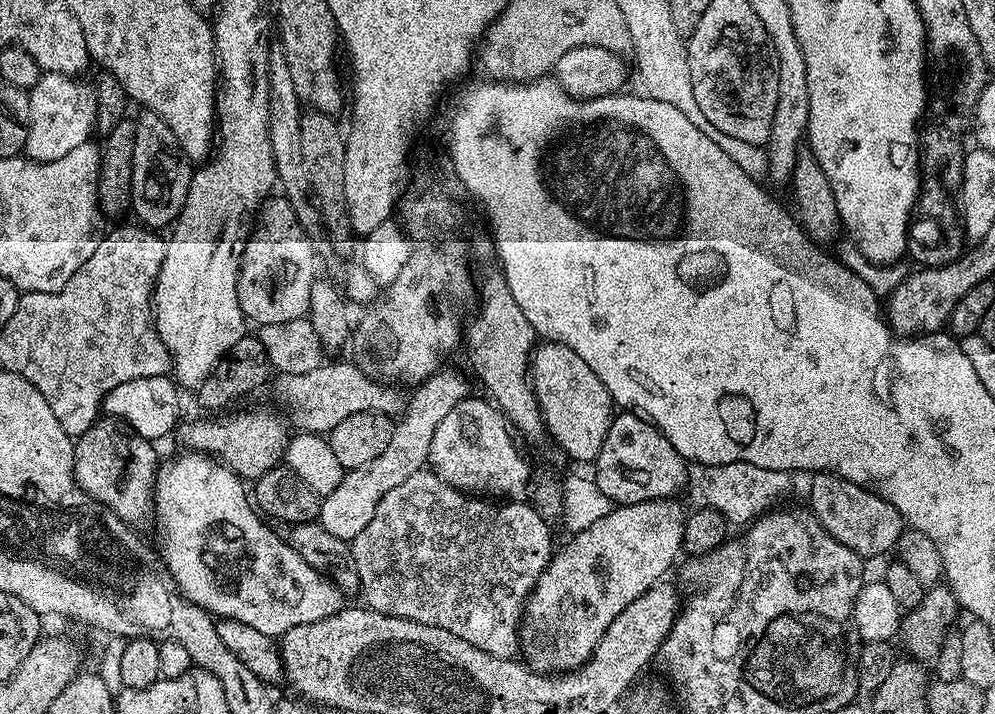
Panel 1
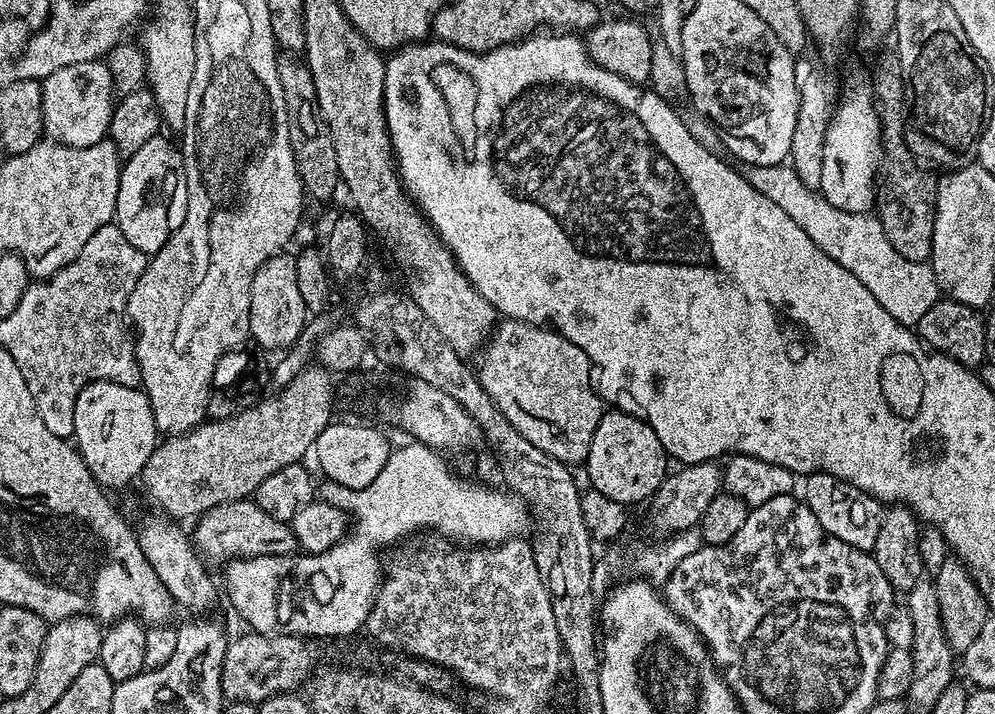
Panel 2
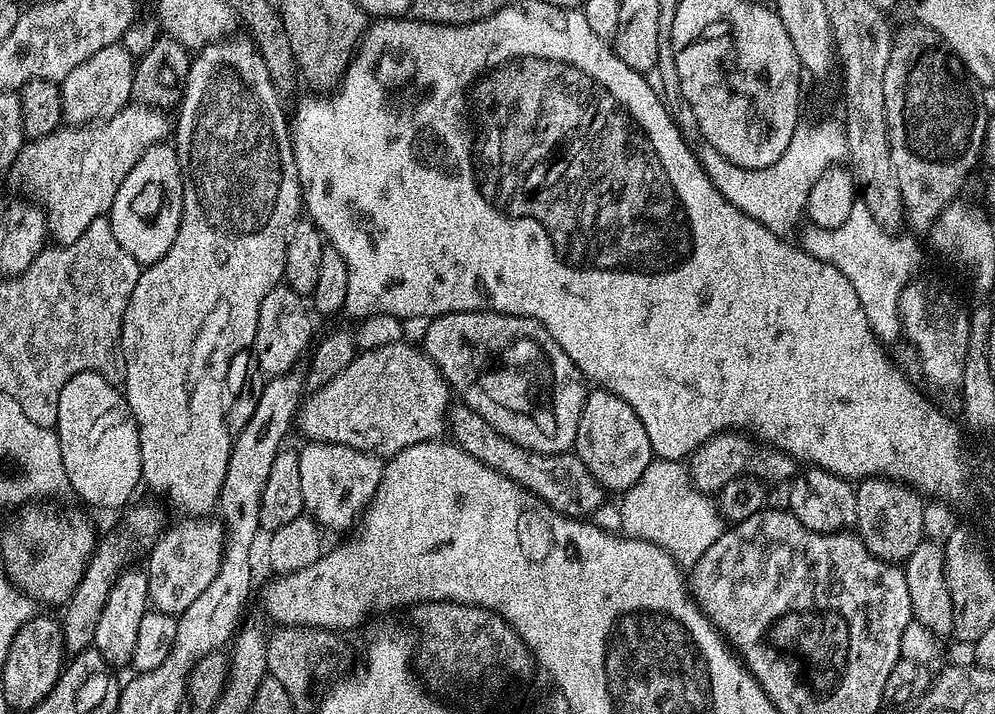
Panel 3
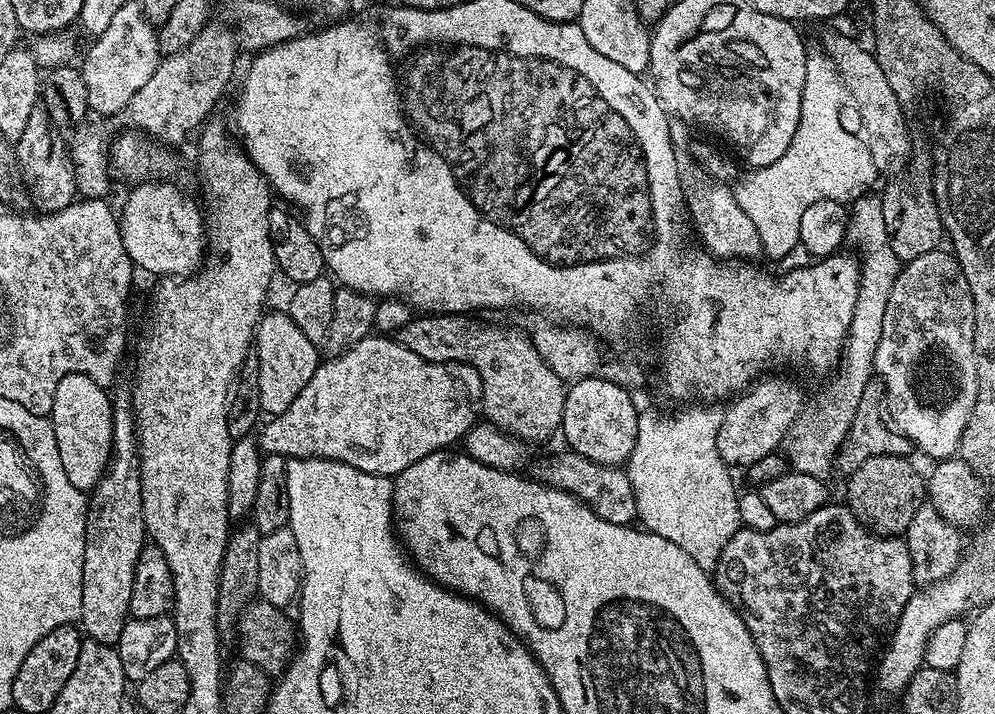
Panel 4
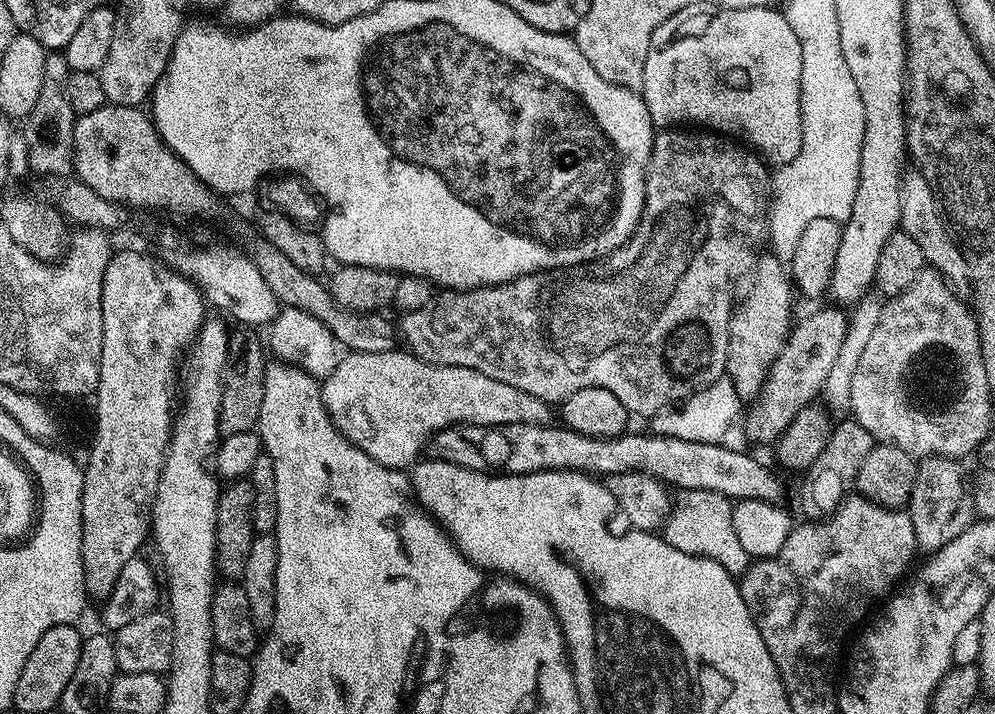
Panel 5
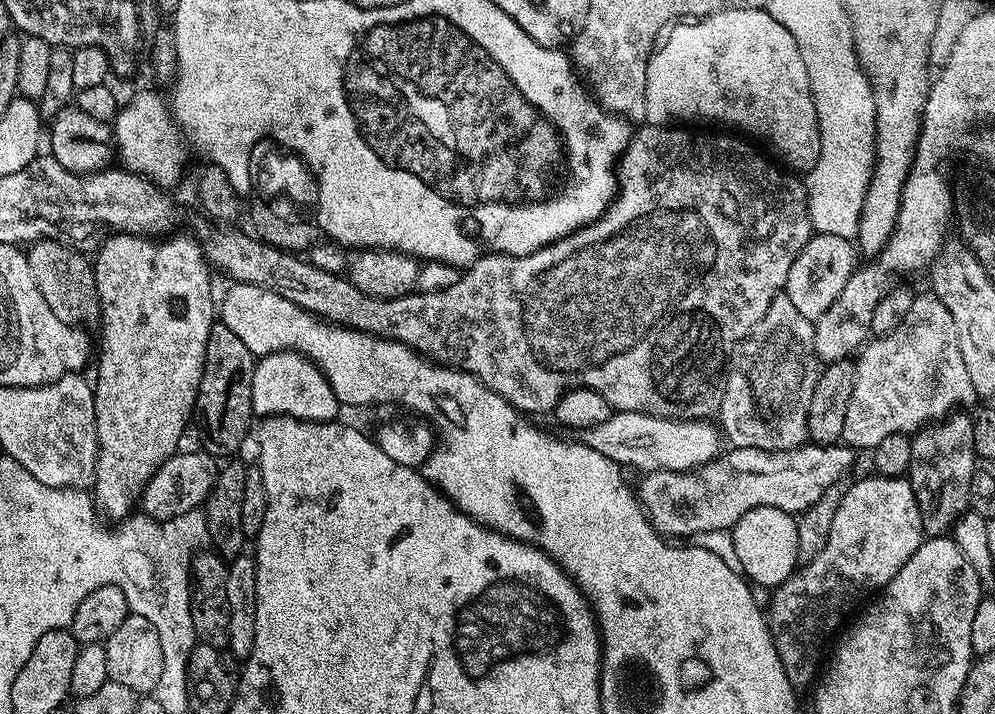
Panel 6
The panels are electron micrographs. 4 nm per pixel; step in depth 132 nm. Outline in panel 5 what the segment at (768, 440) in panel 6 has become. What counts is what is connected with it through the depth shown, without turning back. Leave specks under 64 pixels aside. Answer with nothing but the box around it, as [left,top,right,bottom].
[726,254,794,402]

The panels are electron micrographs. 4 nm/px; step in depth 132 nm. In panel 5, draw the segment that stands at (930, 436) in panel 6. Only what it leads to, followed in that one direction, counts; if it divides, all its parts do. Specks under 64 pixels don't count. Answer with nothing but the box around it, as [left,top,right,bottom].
[906,456,974,554]

